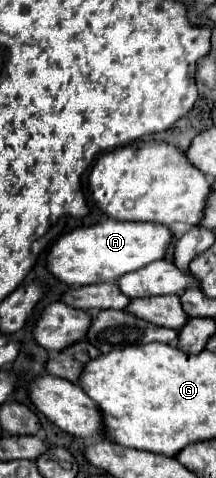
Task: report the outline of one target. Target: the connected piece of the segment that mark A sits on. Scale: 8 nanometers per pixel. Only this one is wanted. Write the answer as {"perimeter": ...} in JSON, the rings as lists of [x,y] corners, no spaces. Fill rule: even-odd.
{"perimeter":[[[105,220],[95,226],[79,226],[63,234],[47,256],[53,276],[69,286],[87,286],[97,282],[117,282],[123,274],[135,272],[155,260],[161,260],[173,242],[173,230],[155,222],[119,222]]]}

